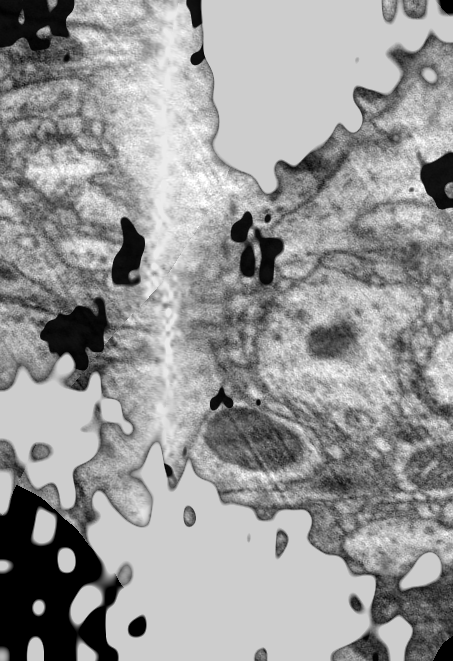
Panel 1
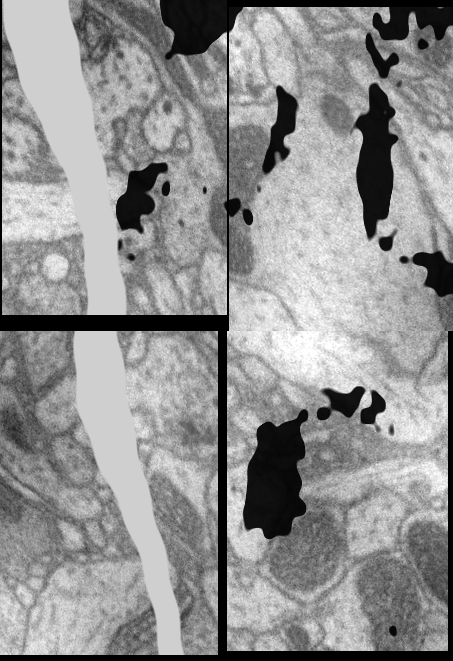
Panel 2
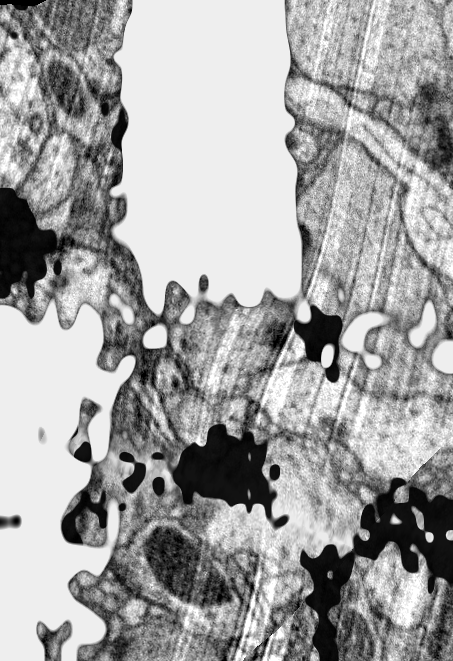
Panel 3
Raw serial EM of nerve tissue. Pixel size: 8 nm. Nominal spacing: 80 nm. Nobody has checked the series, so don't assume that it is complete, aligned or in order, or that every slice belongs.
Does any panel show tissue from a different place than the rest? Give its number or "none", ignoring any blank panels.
none

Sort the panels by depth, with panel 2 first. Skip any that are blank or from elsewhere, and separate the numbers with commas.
2, 3, 1

